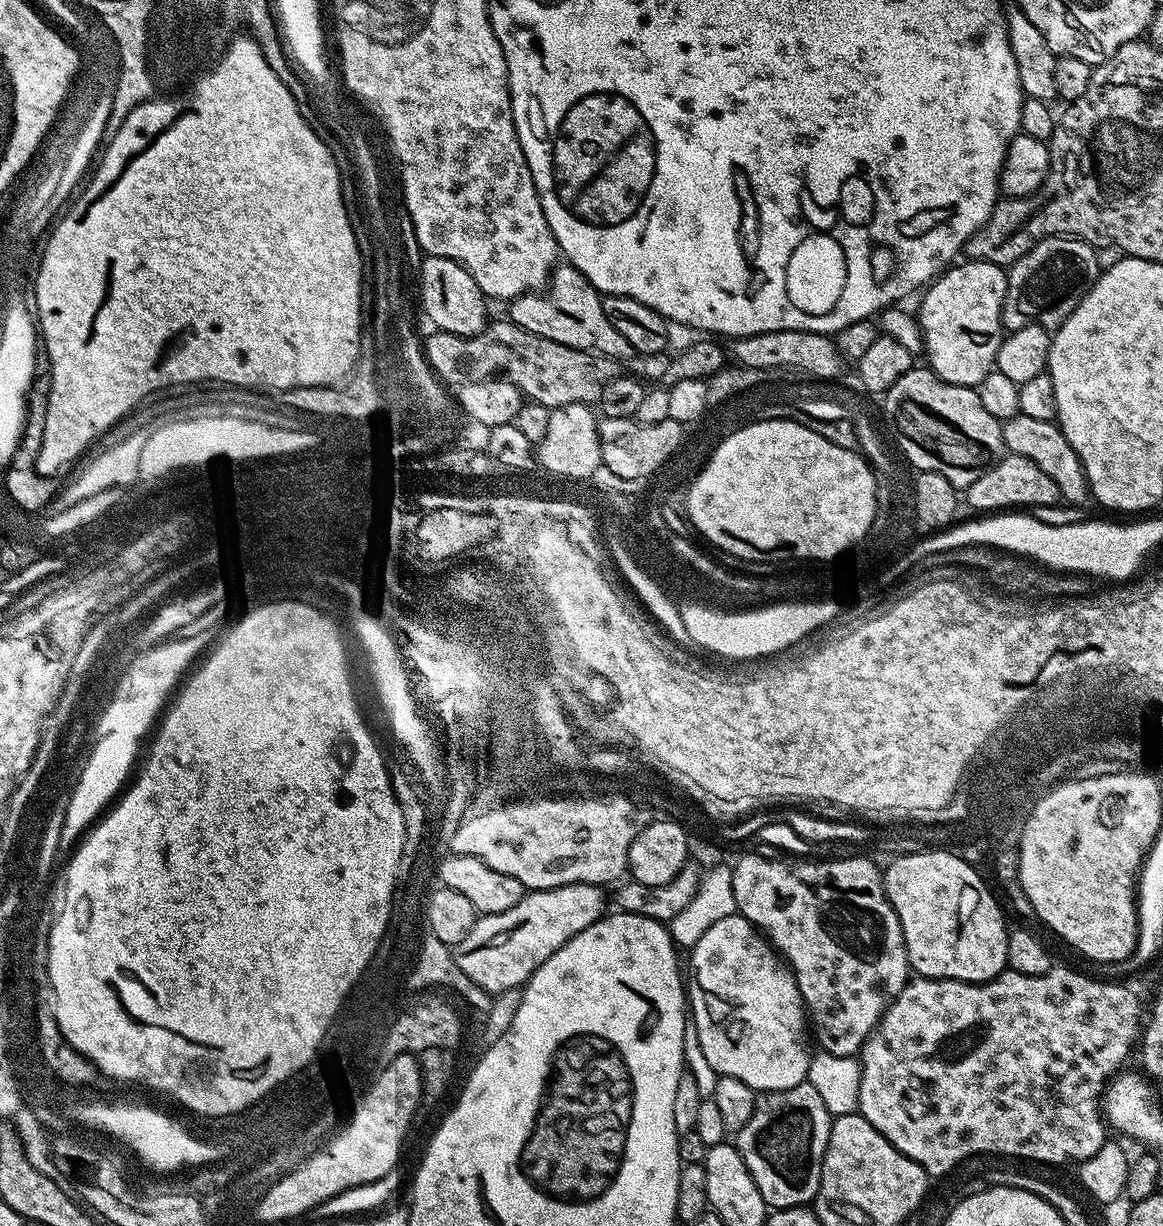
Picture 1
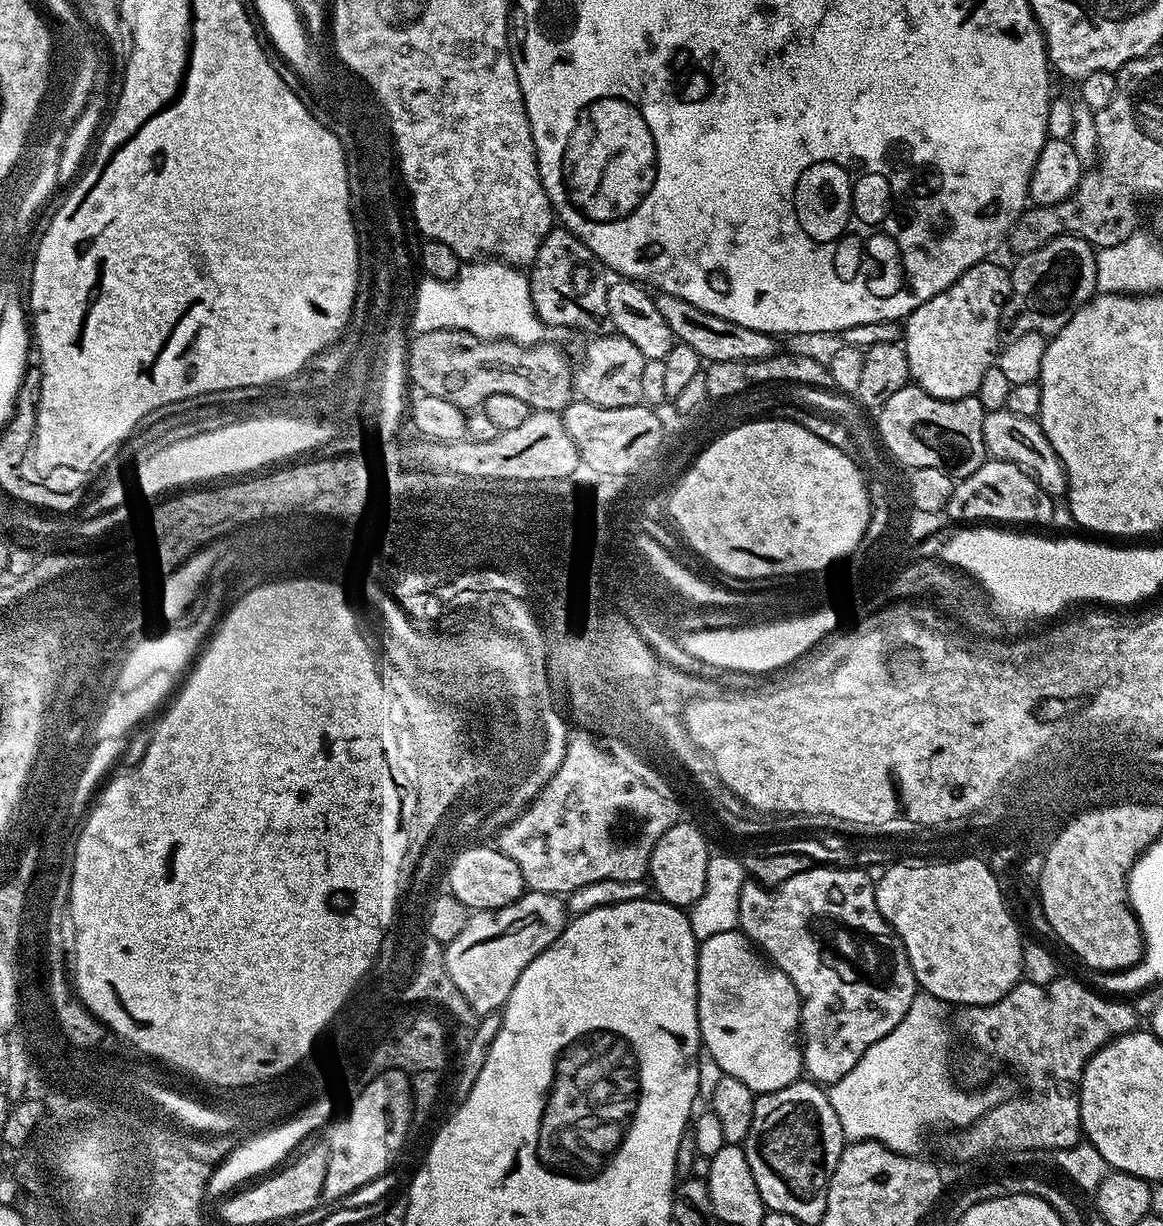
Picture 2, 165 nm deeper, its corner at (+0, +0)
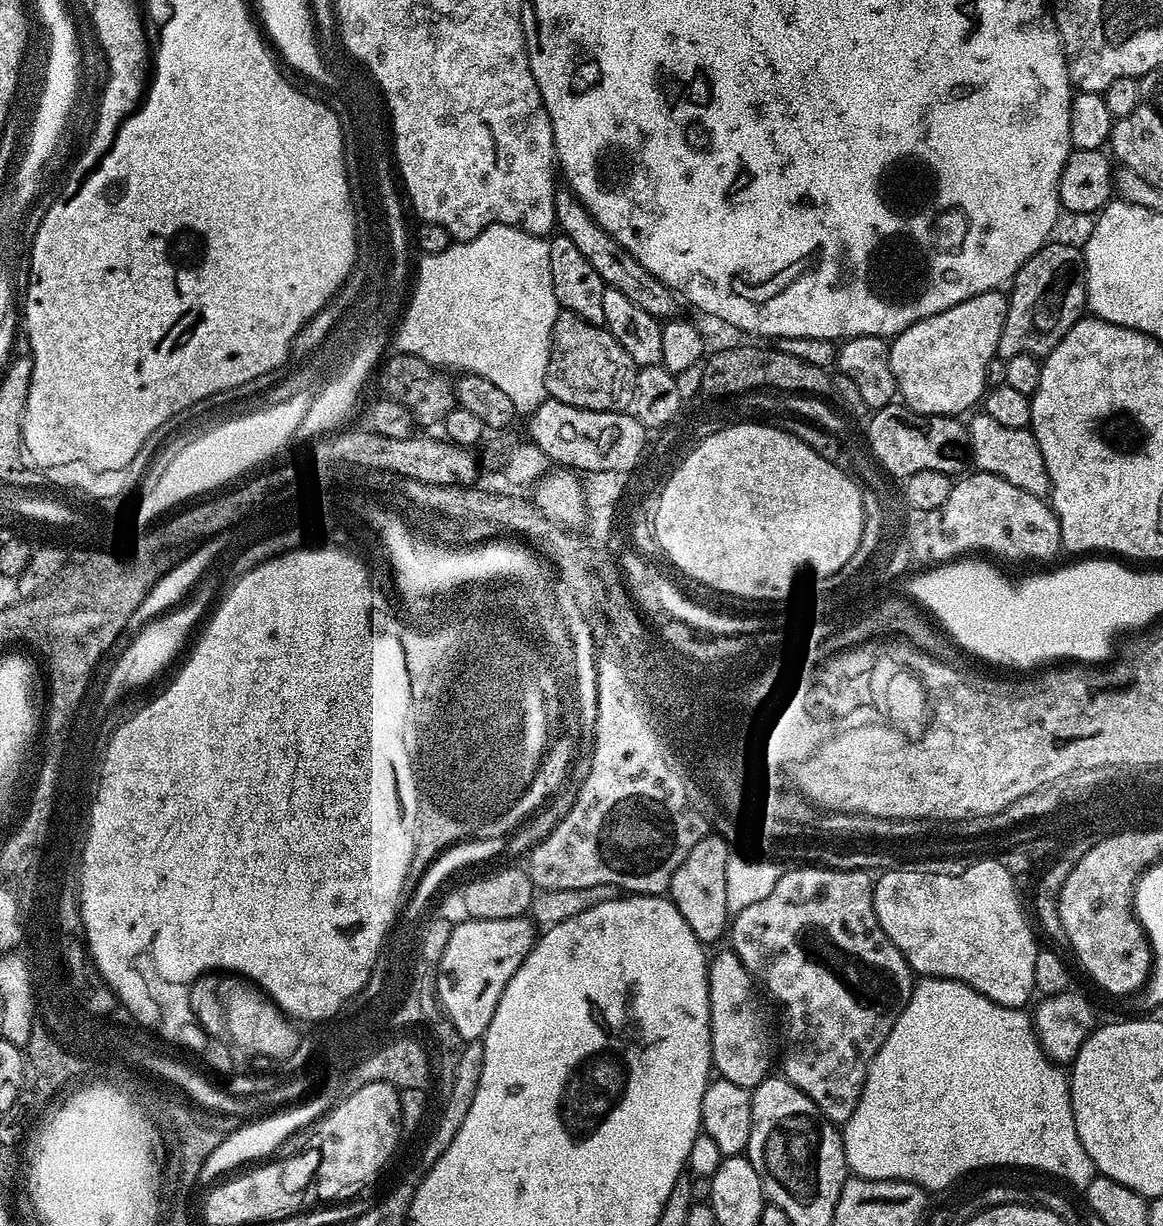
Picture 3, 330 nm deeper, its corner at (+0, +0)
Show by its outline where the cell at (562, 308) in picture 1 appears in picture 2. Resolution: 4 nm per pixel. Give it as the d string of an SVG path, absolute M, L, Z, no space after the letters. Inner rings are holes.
M563 226L553 227L532 260L528 274L535 312L545 327L576 328L587 334L606 335L613 331L607 316L609 279L603 264L588 246Z

